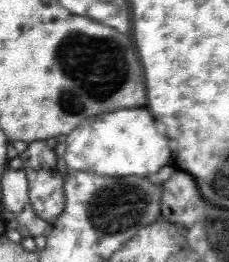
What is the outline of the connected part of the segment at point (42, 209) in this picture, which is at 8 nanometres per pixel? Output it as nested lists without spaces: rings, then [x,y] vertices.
[[[33,141],[27,143],[27,148],[19,154],[23,161],[22,169],[25,171],[28,180],[28,197],[33,212],[45,220],[52,222],[63,208],[64,196],[62,192],[64,177],[59,173],[58,160],[54,149],[47,145],[47,141]]]

